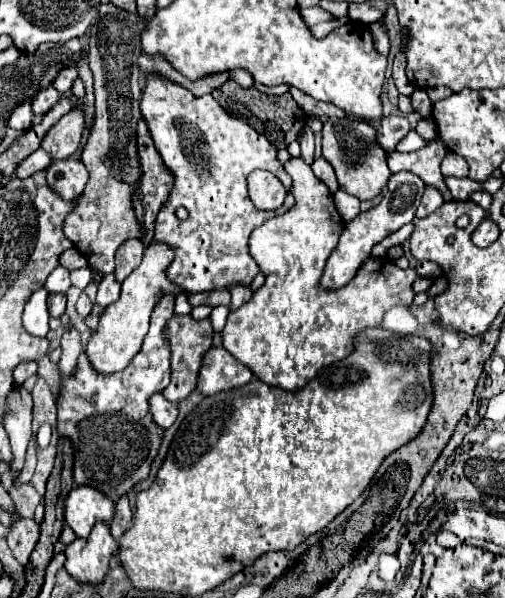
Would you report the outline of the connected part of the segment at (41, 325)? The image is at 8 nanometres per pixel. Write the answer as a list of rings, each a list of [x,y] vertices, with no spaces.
[[[37,288],[23,310],[23,326],[33,336],[45,336],[49,332],[49,312],[47,312],[47,290]]]

